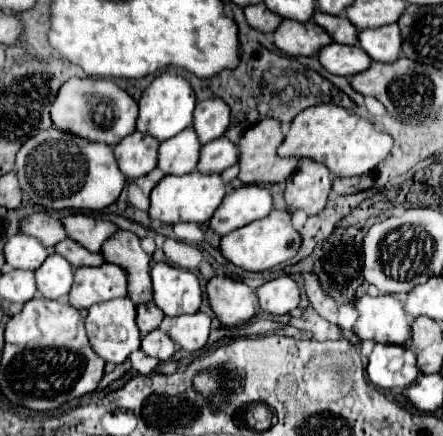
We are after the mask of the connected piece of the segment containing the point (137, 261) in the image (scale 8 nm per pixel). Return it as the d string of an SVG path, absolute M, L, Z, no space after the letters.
M118 230L104 244L100 254L106 262L118 264L128 278L128 298L134 304L146 304L152 300L150 282L150 256L142 250L140 238L128 230Z

